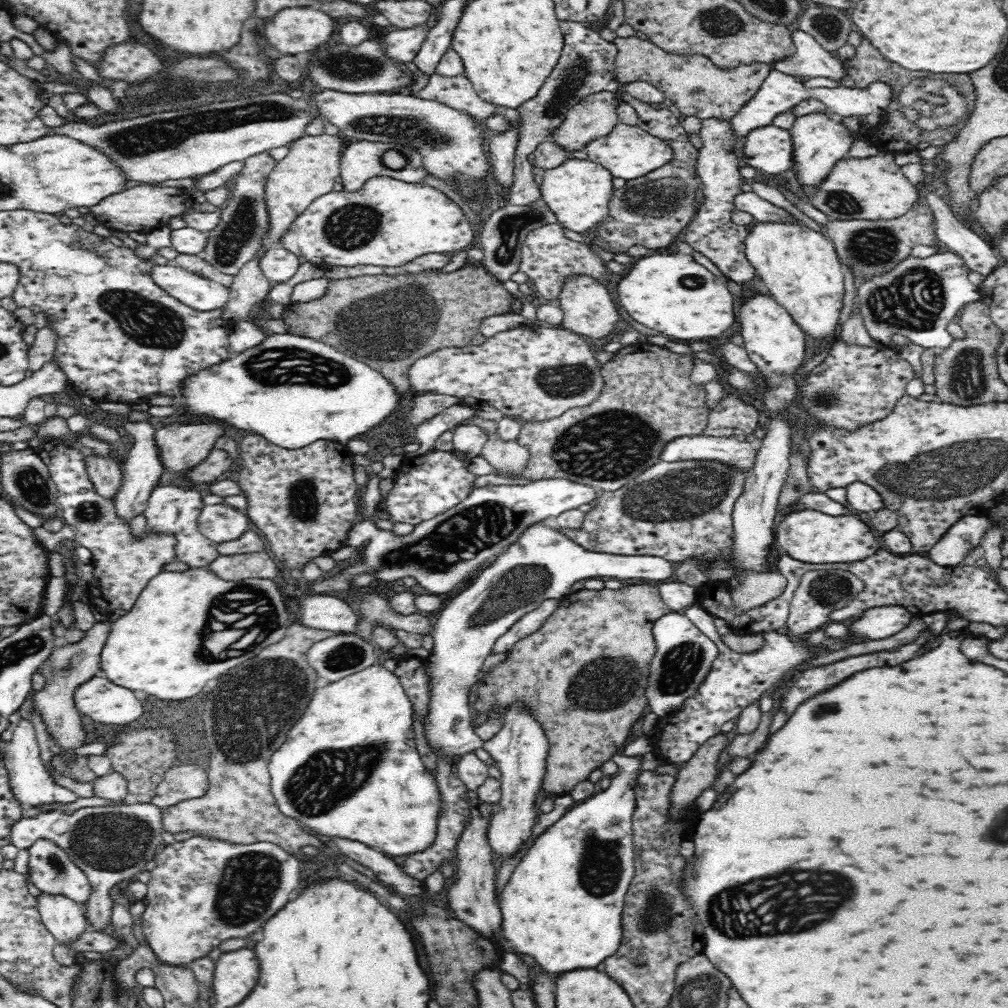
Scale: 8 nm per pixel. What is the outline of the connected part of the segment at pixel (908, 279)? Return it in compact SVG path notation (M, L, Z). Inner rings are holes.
M942 249L926 258L908 256L890 272L872 276L857 283L855 304L864 319L864 326L878 345L895 349L894 334L910 339L924 349L944 350L953 342L947 327L956 321L965 305L981 300L979 287L970 283L970 269L954 251Z

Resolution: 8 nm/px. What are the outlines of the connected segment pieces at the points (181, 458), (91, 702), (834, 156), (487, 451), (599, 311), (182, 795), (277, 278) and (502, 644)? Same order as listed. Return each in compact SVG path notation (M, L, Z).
M222 421L174 422L154 432L160 461L165 470L184 473L201 464L216 440L224 436Z
M98 676L76 688L73 699L79 713L102 724L136 724L145 709L133 690Z
M825 112L808 113L795 118L794 125L789 132L794 143L794 166L792 170L797 172L793 178L796 184L796 191L800 194L813 191L818 183L824 180L825 176L832 170L832 167L848 156L852 142L857 138L846 126L840 122L830 119Z
M474 415L469 422L487 434L481 454L494 467L494 473L505 478L519 478L528 464L529 450L517 440L500 438L498 423L494 420Z
M572 275L565 280L559 294L560 308L563 312L563 320L560 327L579 335L592 339L602 339L616 329L620 322L620 314L614 306L612 296L599 280L588 275Z
M195 764L169 768L156 787L151 803L164 810L188 799L204 796L209 789L207 770Z
M272 246L260 258L260 269L272 283L288 282L300 266L298 257L284 246Z
M548 599L541 606L517 620L502 636L496 639L492 653L507 653L519 640L525 639L540 630L544 621L558 608L559 601Z

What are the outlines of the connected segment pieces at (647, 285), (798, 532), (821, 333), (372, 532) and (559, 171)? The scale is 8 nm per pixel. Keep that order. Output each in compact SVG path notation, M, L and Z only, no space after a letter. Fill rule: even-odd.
M684 240L676 245L676 254L656 251L654 256L640 258L632 270L618 282L620 304L630 316L666 336L680 340L704 340L716 338L724 330L730 330L734 322L734 300L726 288L710 270L692 259L693 248ZM688 278L688 286L682 280Z
M817 510L790 511L778 524L775 541L786 555L806 564L832 564L834 562L856 562L872 556L880 545L872 528L866 526L857 513L852 516L830 516Z
M784 221L755 222L749 227L745 253L755 273L774 297L791 315L808 338L815 341L838 337L838 316L844 298L844 268L837 257L835 244L824 232L803 223Z
M550 478L533 480L527 485L474 487L460 504L430 520L424 520L406 536L396 536L392 530L380 529L374 521L365 519L356 523L347 536L348 544L368 542L362 551L362 558L352 561L338 576L310 582L305 590L310 594L325 594L350 589L357 576L367 573L370 580L386 582L399 578L411 582L413 578L413 582L428 590L428 594L444 594L465 580L480 564L490 560L487 558L504 553L532 524L550 516L557 517L561 512L582 504L593 504L598 495L598 490L588 485Z
M568 157L561 165L544 171L539 186L541 196L556 214L561 226L574 232L586 232L596 228L608 216L608 202L615 191L614 177L606 167L591 161Z

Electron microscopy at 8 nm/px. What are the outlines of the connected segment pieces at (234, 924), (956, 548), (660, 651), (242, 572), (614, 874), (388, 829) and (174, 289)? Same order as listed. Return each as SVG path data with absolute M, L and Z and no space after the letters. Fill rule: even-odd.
M201 836L188 838L184 842L164 844L153 858L156 867L150 872L148 892L142 900L145 911L141 927L150 949L156 957L168 965L189 964L204 958L224 940L244 938L258 930L268 918L272 918L300 886L300 866L294 856L280 846L260 841L252 844L231 844Z
M963 516L930 547L927 556L940 566L958 565L980 546L988 527L988 517Z
M672 611L657 618L652 632L657 649L648 667L648 686L645 688L645 695L651 712L663 718L678 710L679 706L696 692L719 652L717 644L704 635L682 612Z
M265 551L248 554L220 556L208 566L222 580L244 581L250 578L274 579L279 575L280 567Z
M615 753L611 756L611 760L616 762L619 767L619 773L612 776L610 786L584 801L579 802L572 809L570 809L560 820L552 824L539 838L536 838L534 845L518 862L518 866L514 870L512 877L506 886L502 888L499 894L499 905L502 911L502 924L496 930L496 937L503 942L504 952L512 954L528 954L534 957L536 962L547 972L552 974L563 974L576 970L576 968L596 968L598 964L602 964L612 954L616 954L622 943L622 908L624 908L626 892L630 888L630 884L635 876L635 862L634 862L634 840L632 831L632 813L636 808L636 795L634 789L636 786L636 779L639 777L641 755L639 756L624 756Z
M372 665L356 674L342 678L334 684L328 684L324 688L318 688L308 704L308 708L304 710L302 718L290 728L286 742L280 746L280 750L274 752L274 756L270 758L270 774L272 774L272 794L276 798L276 804L280 808L282 814L286 814L288 818L298 820L298 824L310 828L316 834L324 834L324 836L340 839L348 839L359 841L366 846L380 850L384 854L391 856L408 856L416 854L416 852L424 852L426 848L432 846L432 842L436 840L438 832L438 822L441 812L441 800L437 781L434 773L422 763L420 754L416 749L416 734L414 733L414 720L412 701L408 698L407 693L395 673L388 671L383 665ZM366 780L370 780L370 784L374 786L374 790L364 790Z
M171 263L155 265L152 279L170 296L195 311L222 309L229 299L228 287Z

